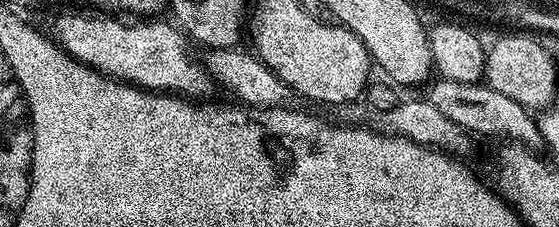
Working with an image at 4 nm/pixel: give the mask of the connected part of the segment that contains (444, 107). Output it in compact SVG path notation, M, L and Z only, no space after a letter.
M440 78L433 81L431 86L429 92L426 92L426 98L443 116L462 126L471 135L476 136L477 133L484 136L507 135L513 143L524 145L528 149L538 150L543 147L543 138L535 117L517 101L490 89L487 84L482 82L462 84L460 81L446 81Z

